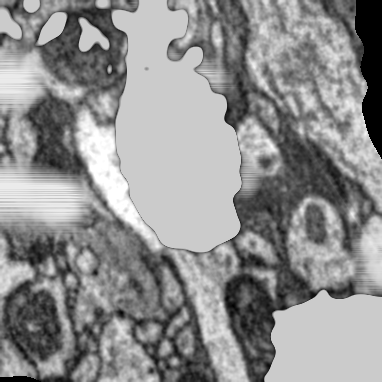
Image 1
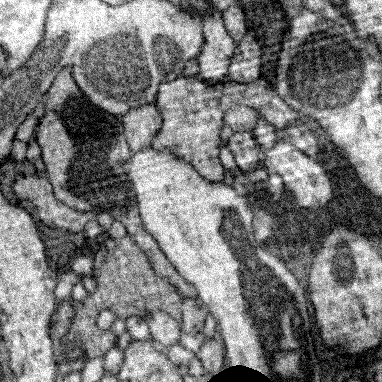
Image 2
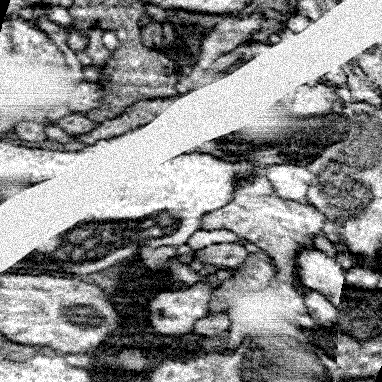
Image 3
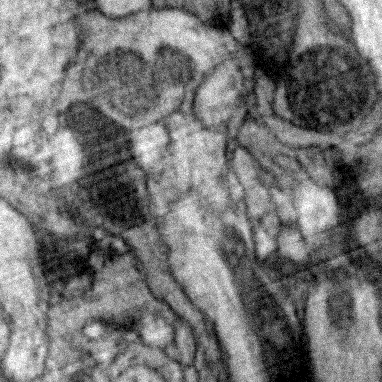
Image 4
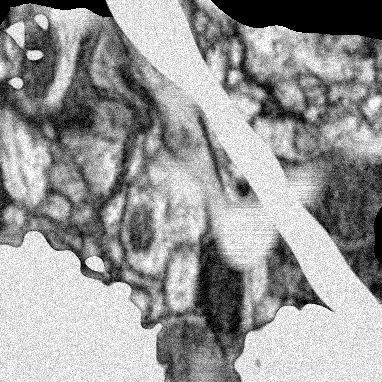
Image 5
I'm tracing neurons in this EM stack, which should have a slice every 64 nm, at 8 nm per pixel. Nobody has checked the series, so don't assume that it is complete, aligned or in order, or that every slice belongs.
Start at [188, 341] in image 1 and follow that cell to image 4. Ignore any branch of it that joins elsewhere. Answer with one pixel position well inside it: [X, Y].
[208, 381]

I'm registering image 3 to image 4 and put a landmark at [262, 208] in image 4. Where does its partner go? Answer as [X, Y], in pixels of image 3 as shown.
[183, 261]

